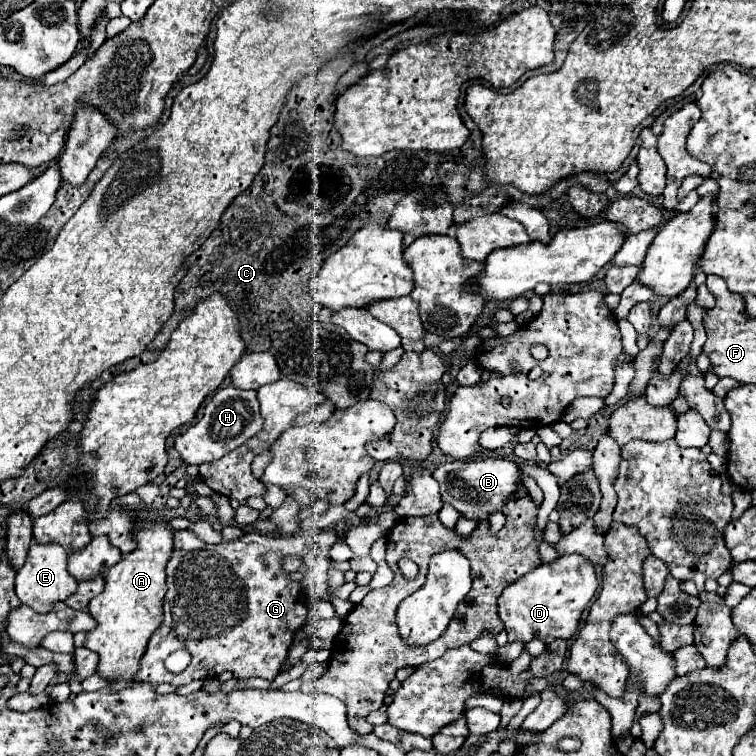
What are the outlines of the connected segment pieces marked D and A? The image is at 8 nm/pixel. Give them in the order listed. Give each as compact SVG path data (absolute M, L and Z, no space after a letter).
M563 555L553 563L541 563L519 581L507 585L499 597L499 617L505 623L509 641L531 641L541 637L545 643L553 639L569 639L579 625L581 613L597 591L595 565L583 555Z
M165 519L151 521L143 529L133 529L131 537L137 547L105 571L105 589L93 597L87 607L97 627L87 633L85 647L99 655L97 673L111 679L115 689L123 689L131 683L131 677L137 673L135 669L139 669L139 657L145 653L149 637L163 619L161 601L167 591L165 565L173 549L173 529Z

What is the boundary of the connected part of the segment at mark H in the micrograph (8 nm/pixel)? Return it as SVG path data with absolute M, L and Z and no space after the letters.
M229 385L225 389L219 389L213 399L207 403L203 417L197 421L197 425L189 427L185 433L181 433L175 439L175 449L181 453L185 463L207 463L221 459L229 451L243 445L247 439L255 437L263 427L263 417L259 413L259 399L257 391L245 391L235 389L235 385Z

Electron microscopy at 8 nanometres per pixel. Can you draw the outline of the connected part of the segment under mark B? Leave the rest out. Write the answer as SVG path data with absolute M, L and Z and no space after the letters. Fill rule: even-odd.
M473 459L473 461L451 461L443 463L433 471L435 481L441 487L441 497L445 503L451 503L461 515L481 521L487 519L491 511L501 511L503 503L515 491L521 473L517 463L509 459Z

